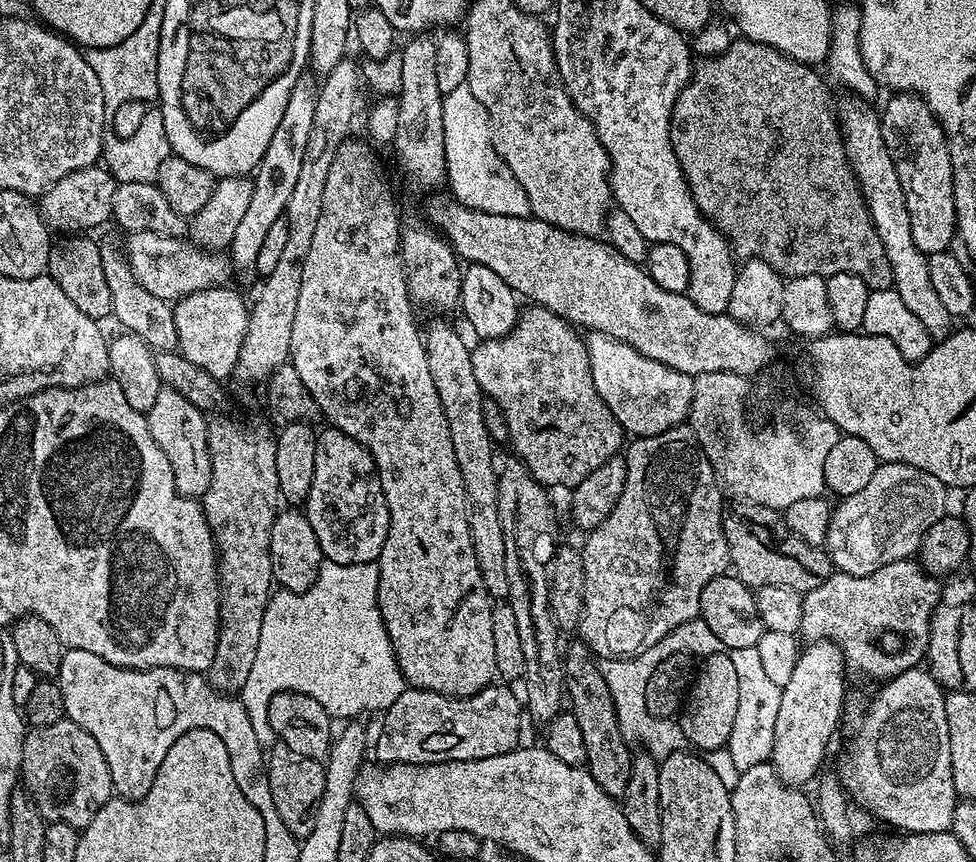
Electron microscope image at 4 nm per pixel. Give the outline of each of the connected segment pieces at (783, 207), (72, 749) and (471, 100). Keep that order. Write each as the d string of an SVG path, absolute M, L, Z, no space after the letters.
M747 38L733 39L731 46L724 49L723 52L701 60L704 61L701 64L699 61L693 67L692 79L688 81L688 85L681 90L674 102L670 142L682 166L682 174L686 178L688 189L698 210L702 210L704 217L728 239L733 256L741 261L761 260L766 262L784 278L806 274L827 278L845 272L846 274L858 274L858 278L862 278L862 282L866 282L868 289L874 292L892 287L892 271L890 262L886 262L886 250L882 250L878 230L874 230L870 210L866 206L854 170L846 158L844 133L840 126L837 109L834 107L834 100L832 104L832 96L828 93L827 86L820 81L820 76L816 73L817 69L801 64L799 60L790 59L777 48L771 48Z
M67 718L54 722L54 726L32 728L25 735L20 774L23 787L45 821L69 824L78 830L84 829L95 812L114 796L110 766L98 742Z
M467 83L445 95L442 126L444 127L444 150L448 167L446 184L447 187L452 187L450 192L455 200L459 204L466 205L467 208L482 210L486 214L528 216L532 207L526 190L522 190L510 166L506 166L504 159L496 153L496 148L492 144L490 118L482 102L478 102L478 98L470 94Z

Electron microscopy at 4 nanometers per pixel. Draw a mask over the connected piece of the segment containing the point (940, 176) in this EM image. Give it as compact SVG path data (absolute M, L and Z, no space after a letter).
M911 92L889 95L884 104L884 112L879 113L882 126L882 138L886 138L886 150L894 158L894 170L898 170L898 182L902 182L902 194L906 194L906 210L910 210L910 231L914 233L914 246L922 250L925 256L935 252L949 251L957 239L956 207L954 206L954 170L950 162L948 139L942 126L936 121L935 114L926 106L921 96Z

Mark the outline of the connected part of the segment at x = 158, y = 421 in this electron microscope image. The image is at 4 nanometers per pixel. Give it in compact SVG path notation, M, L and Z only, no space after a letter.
M161 387L158 399L148 413L150 434L154 434L154 442L166 454L170 462L170 470L174 470L174 486L181 496L193 498L203 497L205 490L210 486L210 450L208 449L209 421L205 413L195 408L190 401L174 389Z

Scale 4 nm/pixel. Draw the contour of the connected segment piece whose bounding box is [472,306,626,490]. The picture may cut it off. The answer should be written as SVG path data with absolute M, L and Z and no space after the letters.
M528 306L517 315L516 325L505 336L477 343L478 346L472 348L474 378L478 378L478 386L485 397L502 406L508 427L507 443L516 451L513 452L515 459L526 465L538 483L561 484L565 490L575 488L586 474L598 470L602 462L617 455L626 444L623 426L610 414L594 386L588 346L579 334L573 325L550 309Z

